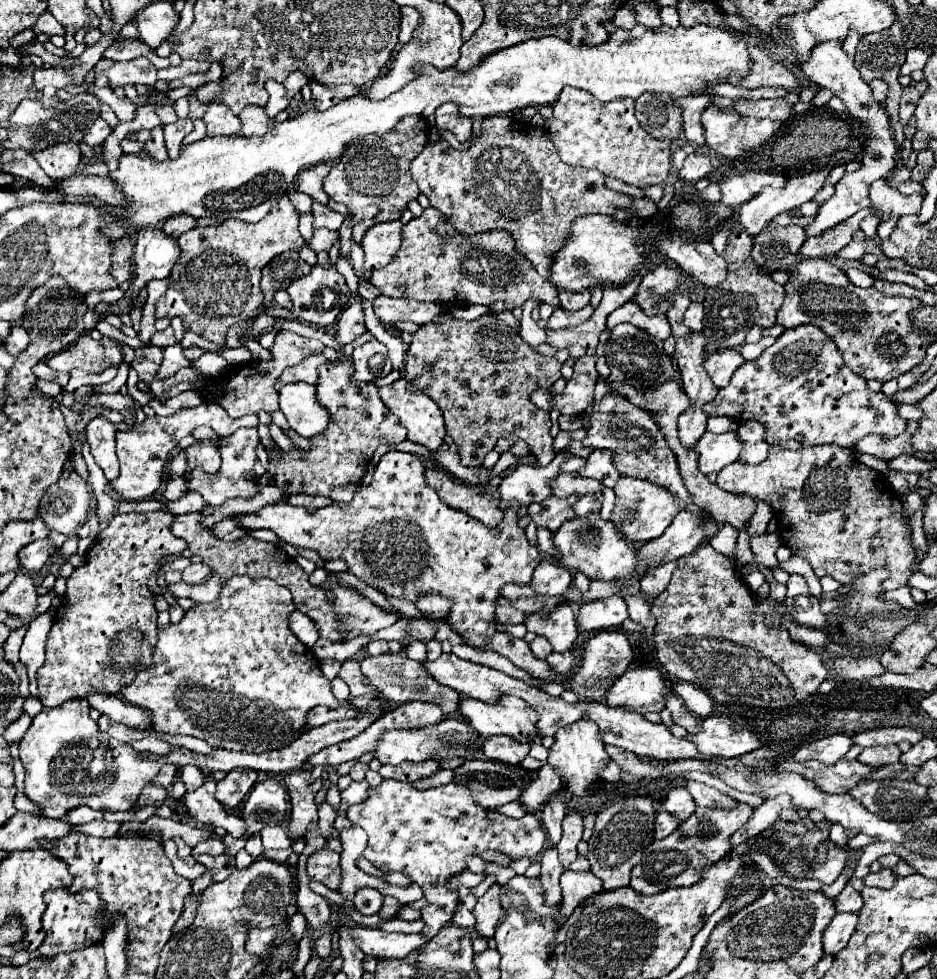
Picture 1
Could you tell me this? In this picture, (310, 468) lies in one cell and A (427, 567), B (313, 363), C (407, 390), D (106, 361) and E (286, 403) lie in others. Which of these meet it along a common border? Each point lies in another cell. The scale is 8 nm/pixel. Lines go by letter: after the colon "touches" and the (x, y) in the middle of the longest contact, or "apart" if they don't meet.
A: touches (351, 499)
B: touches (318, 372)
C: touches (392, 413)
D: apart
E: touches (324, 409)

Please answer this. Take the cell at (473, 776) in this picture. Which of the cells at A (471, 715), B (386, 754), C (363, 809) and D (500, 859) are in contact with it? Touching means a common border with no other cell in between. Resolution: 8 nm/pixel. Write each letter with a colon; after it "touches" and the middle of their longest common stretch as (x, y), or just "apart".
A: apart
B: touches (474, 759)
C: touches (471, 795)
D: apart

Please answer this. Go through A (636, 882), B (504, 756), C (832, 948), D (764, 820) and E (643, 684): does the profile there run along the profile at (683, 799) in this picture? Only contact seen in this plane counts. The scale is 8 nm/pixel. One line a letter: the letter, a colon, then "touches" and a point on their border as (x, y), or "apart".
A: touches (689, 817)
B: apart
C: apart
D: apart
E: apart

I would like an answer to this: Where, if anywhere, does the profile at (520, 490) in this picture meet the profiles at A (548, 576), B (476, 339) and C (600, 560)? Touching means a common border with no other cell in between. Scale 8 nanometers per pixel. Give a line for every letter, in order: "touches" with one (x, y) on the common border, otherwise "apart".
A: apart
B: touches (549, 461)
C: apart

